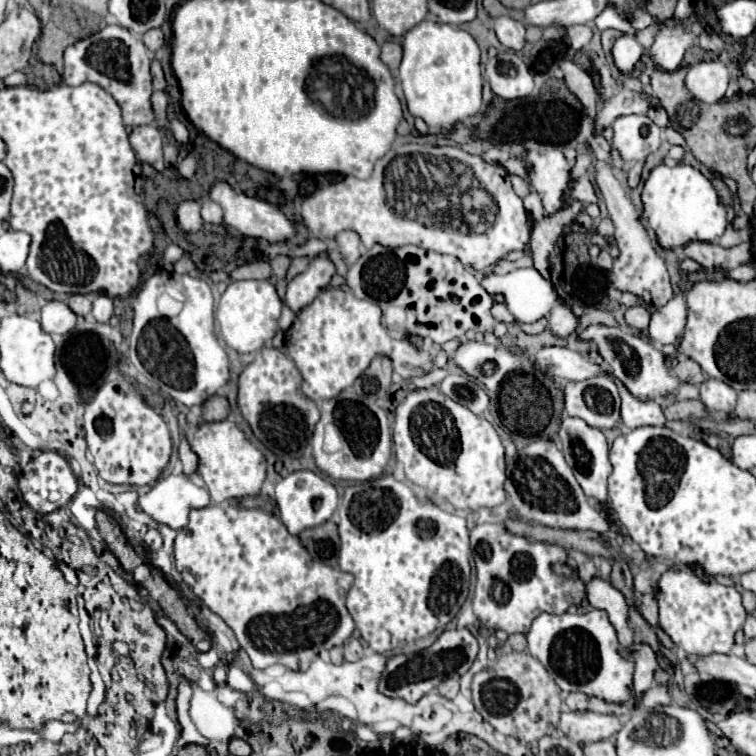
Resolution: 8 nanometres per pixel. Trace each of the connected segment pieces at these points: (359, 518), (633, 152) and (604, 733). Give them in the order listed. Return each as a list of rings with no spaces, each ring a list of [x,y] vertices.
[[[379,477],[347,487],[339,503],[339,537],[339,569],[355,577],[347,593],[347,609],[373,651],[387,653],[431,635],[435,629],[445,627],[465,603],[471,575],[467,523],[433,501],[419,499],[405,483],[393,477]]]
[[[621,115],[613,121],[611,147],[619,151],[625,163],[643,161],[661,147],[663,129],[659,129],[647,115]]]
[[[565,711],[561,713],[559,729],[575,743],[595,743],[619,733],[621,725],[615,715],[593,711]]]

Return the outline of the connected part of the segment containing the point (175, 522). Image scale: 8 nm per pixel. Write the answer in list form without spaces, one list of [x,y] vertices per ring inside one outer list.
[[[167,475],[157,479],[149,491],[139,495],[137,511],[147,513],[151,519],[171,529],[183,529],[189,511],[203,509],[209,503],[207,489],[193,485],[183,475]]]

